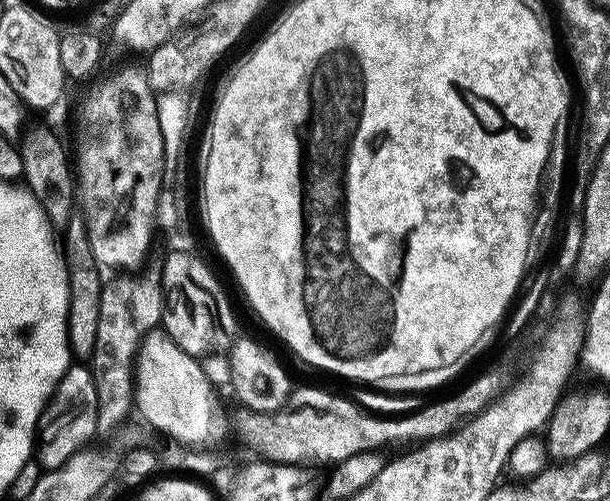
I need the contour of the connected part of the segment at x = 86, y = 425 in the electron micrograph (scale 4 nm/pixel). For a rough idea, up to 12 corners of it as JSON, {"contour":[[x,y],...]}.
{"contour":[[72,365],[38,418],[36,462],[64,465],[98,431],[94,372]]}

